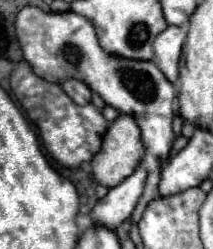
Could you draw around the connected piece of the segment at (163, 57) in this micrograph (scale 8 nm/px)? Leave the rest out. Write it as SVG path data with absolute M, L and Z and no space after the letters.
M168 26L154 40L154 64L166 74L172 84L178 82L178 64L184 40L186 32L180 26Z

